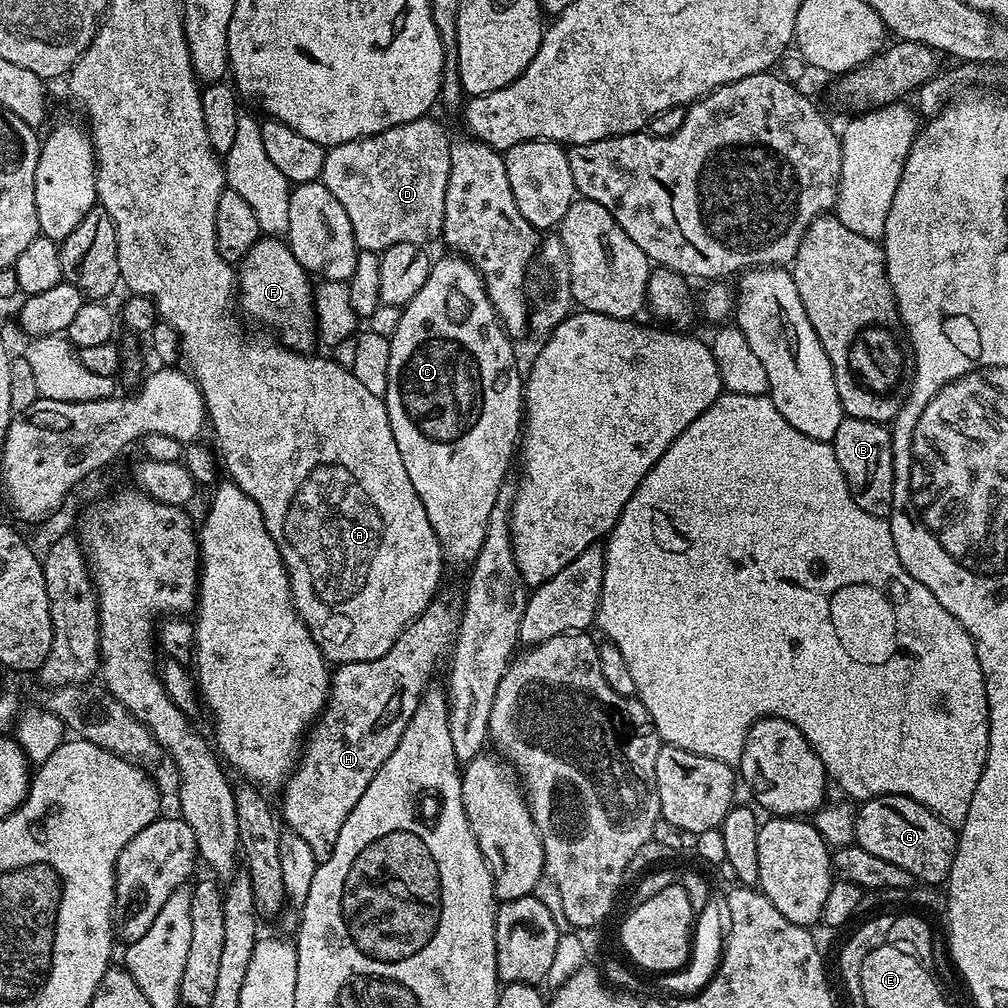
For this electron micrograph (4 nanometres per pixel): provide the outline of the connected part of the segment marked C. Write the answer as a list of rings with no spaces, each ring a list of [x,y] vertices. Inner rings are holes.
[[[447,254],[433,263],[430,274],[426,278],[426,286],[414,294],[410,303],[405,304],[397,329],[390,337],[390,374],[386,382],[386,394],[383,402],[388,408],[390,430],[394,430],[394,442],[398,442],[398,454],[402,454],[402,463],[406,466],[406,474],[410,474],[410,482],[414,482],[414,490],[418,490],[418,498],[422,498],[422,506],[426,506],[426,518],[430,518],[430,526],[434,526],[434,534],[438,538],[444,559],[449,565],[471,565],[478,558],[478,550],[482,550],[482,538],[486,538],[486,526],[490,522],[490,510],[494,510],[494,502],[498,498],[498,490],[509,479],[508,467],[514,464],[518,452],[518,441],[522,436],[522,409],[524,406],[524,386],[522,372],[512,368],[516,356],[512,353],[513,337],[504,330],[496,316],[496,311],[478,270],[459,254]]]

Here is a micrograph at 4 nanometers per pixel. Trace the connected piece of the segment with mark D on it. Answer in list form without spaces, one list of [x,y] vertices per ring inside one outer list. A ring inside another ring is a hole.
[[[431,115],[418,118],[414,122],[402,122],[402,126],[394,126],[385,132],[379,132],[373,136],[362,136],[359,140],[351,140],[345,144],[335,144],[327,149],[324,154],[324,175],[322,182],[342,202],[342,210],[346,210],[346,215],[350,218],[350,226],[354,226],[354,238],[356,247],[360,250],[382,253],[390,246],[398,246],[398,242],[410,242],[421,246],[427,245],[427,240],[432,240],[441,235],[444,230],[444,211],[446,210],[446,182],[450,177],[451,148],[450,137],[444,133],[444,128],[438,121],[432,120]]]

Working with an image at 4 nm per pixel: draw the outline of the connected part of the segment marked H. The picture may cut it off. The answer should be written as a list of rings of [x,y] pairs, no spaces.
[[[441,587],[436,599],[430,606],[394,642],[394,646],[382,658],[374,658],[370,662],[354,662],[339,665],[332,672],[332,686],[328,689],[328,703],[320,713],[315,724],[307,733],[302,744],[302,751],[298,763],[292,770],[292,775],[285,779],[282,785],[284,797],[278,804],[278,812],[288,823],[287,827],[296,832],[314,850],[317,861],[326,859],[332,853],[334,842],[338,842],[338,833],[342,830],[342,822],[350,818],[350,810],[358,806],[358,798],[374,774],[394,754],[394,746],[398,746],[398,738],[402,738],[402,730],[414,718],[414,710],[418,710],[418,702],[422,698],[425,688],[433,683],[432,675],[436,672],[436,660],[440,660],[451,653],[456,635],[460,630],[460,623],[464,617],[464,594],[458,587]]]

